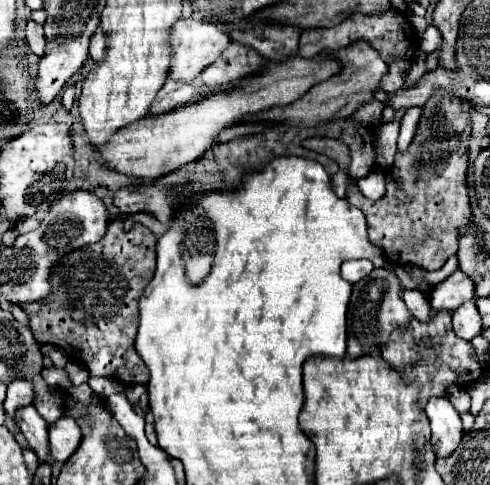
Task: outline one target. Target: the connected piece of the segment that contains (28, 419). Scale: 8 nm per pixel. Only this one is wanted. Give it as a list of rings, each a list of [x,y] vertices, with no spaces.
[[[24,406],[16,412],[16,422],[20,424],[20,430],[24,438],[28,440],[30,448],[36,452],[40,462],[50,462],[50,448],[48,448],[48,424],[42,420],[42,416],[36,412],[36,408]]]

